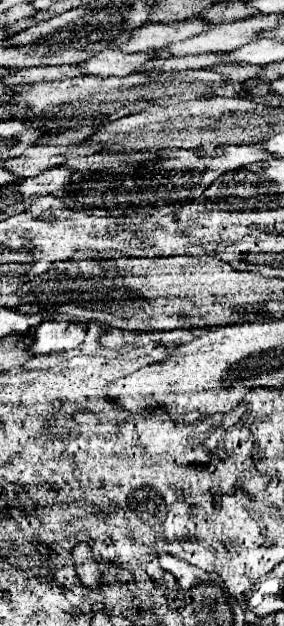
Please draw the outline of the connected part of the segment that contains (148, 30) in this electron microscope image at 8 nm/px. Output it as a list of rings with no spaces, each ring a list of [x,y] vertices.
[[[196,17],[188,19],[188,21],[168,23],[168,25],[148,23],[148,25],[142,25],[140,29],[136,29],[136,31],[132,31],[132,37],[120,49],[124,53],[146,53],[150,49],[160,49],[168,43],[190,39],[204,29],[208,29],[208,25],[202,19],[196,19]]]

